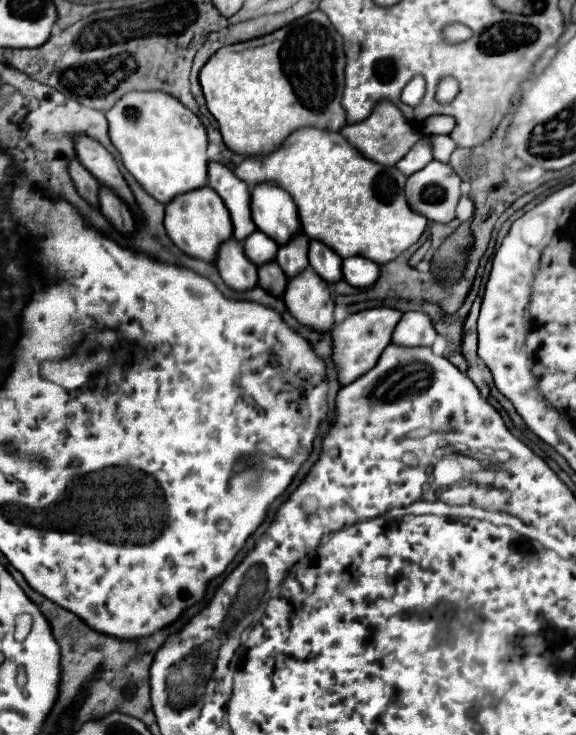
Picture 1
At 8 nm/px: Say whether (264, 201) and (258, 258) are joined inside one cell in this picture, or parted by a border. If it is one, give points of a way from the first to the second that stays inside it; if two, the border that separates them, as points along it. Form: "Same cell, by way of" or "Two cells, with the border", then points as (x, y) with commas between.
Two cells, with the border (257, 229), (261, 230), (262, 232), (265, 232), (268, 236), (270, 236), (272, 240), (275, 240), (275, 243), (278, 243), (279, 245)

